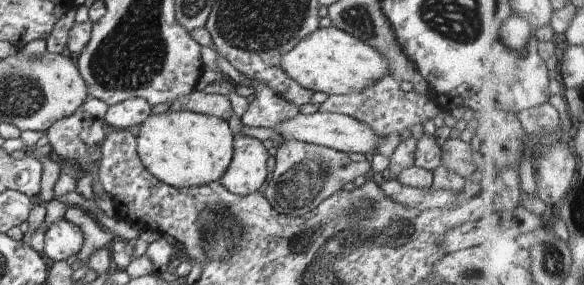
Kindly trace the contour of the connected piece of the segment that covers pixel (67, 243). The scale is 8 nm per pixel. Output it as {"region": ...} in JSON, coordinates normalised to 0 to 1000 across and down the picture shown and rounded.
{"region":[[[110,765],[79,807],[72,884],[92,916],[111,916],[132,895],[142,863],[144,828],[135,793]]]}

